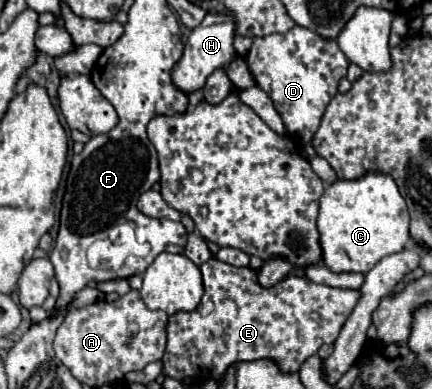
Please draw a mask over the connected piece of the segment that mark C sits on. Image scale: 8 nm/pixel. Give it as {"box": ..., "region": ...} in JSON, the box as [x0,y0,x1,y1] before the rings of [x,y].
{"box":[318,174,410,274],"region":[[[366,174],[360,180],[336,180],[320,198],[318,232],[322,262],[336,274],[366,274],[384,256],[402,252],[410,240],[408,210],[396,182],[388,174]]]}

